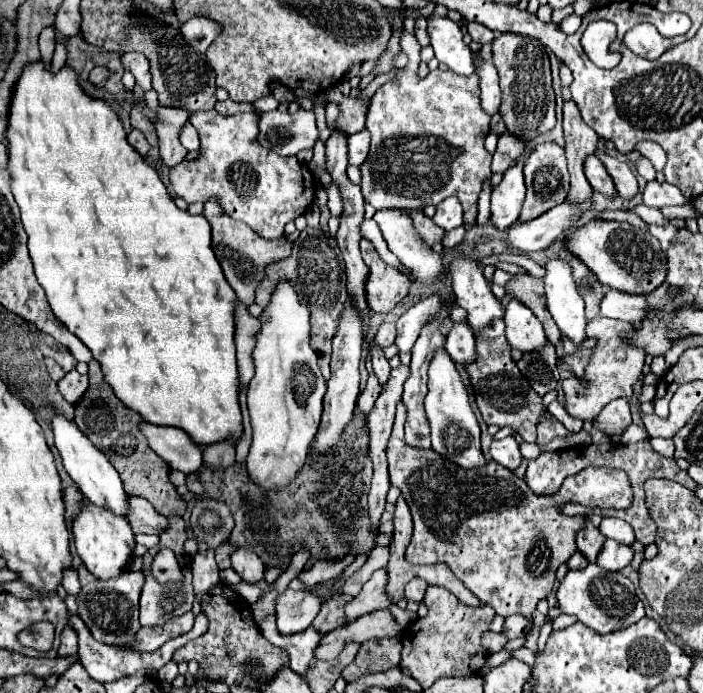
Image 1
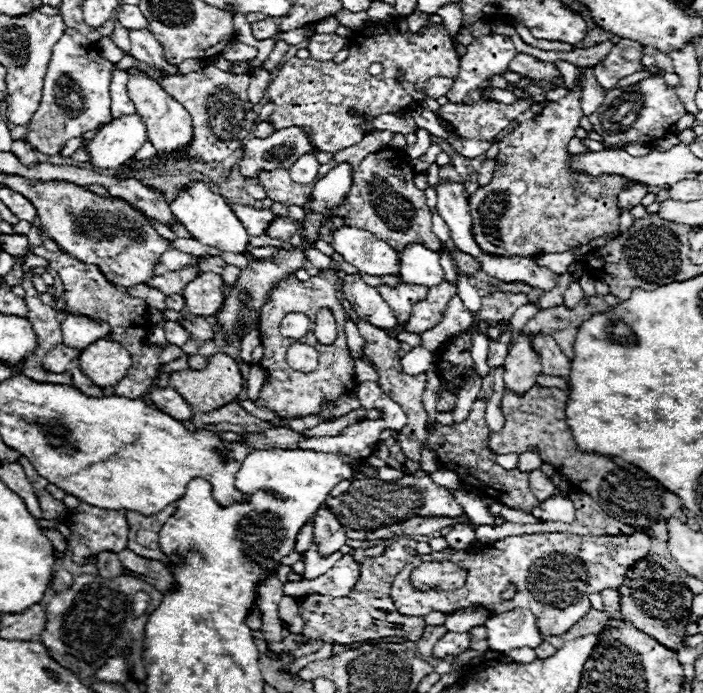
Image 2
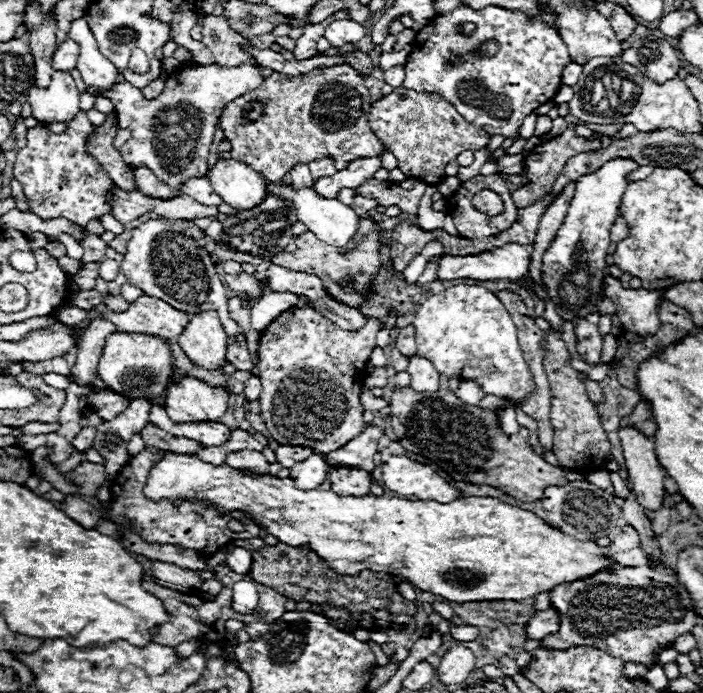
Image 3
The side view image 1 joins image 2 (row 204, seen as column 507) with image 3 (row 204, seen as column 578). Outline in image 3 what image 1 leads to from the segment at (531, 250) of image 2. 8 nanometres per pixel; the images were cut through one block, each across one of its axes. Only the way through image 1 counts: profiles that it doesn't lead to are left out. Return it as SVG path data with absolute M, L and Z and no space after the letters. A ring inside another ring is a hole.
M570 124L570 126L566 128L566 132L562 132L560 136L552 138L552 140L546 142L546 144L536 146L536 148L524 158L524 170L526 170L528 176L532 178L532 184L528 184L528 186L518 188L516 192L512 192L512 198L514 198L514 202L516 202L518 208L526 208L526 206L534 204L538 198L546 196L546 194L552 190L552 186L554 186L558 174L562 172L564 164L568 162L568 158L572 158L574 154L578 154L578 152L582 152L582 150L592 150L594 146L600 146L598 140L586 142L586 138L576 138L576 136L574 136L574 128L576 128L576 126ZM482 190L482 192L474 194L472 206L490 217L502 214L504 210L504 204L500 196L490 190Z

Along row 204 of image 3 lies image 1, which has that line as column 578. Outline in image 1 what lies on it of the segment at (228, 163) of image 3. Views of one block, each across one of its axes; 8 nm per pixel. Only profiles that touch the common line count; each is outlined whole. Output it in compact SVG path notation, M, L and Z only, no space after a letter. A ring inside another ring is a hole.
M590 220L566 242L566 248L578 256L604 284L624 294L650 294L666 280L666 254L658 238L628 222Z

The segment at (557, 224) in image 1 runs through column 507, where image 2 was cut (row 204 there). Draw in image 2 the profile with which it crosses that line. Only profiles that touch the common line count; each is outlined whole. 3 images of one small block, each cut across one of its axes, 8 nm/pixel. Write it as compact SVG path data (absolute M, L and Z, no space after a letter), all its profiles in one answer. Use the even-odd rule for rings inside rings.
M234 204L232 206L234 214L240 218L240 222L246 226L250 236L260 236L266 234L266 226L270 226L270 222L274 222L274 214L270 208L262 208L256 210L252 206L242 206L242 204Z

